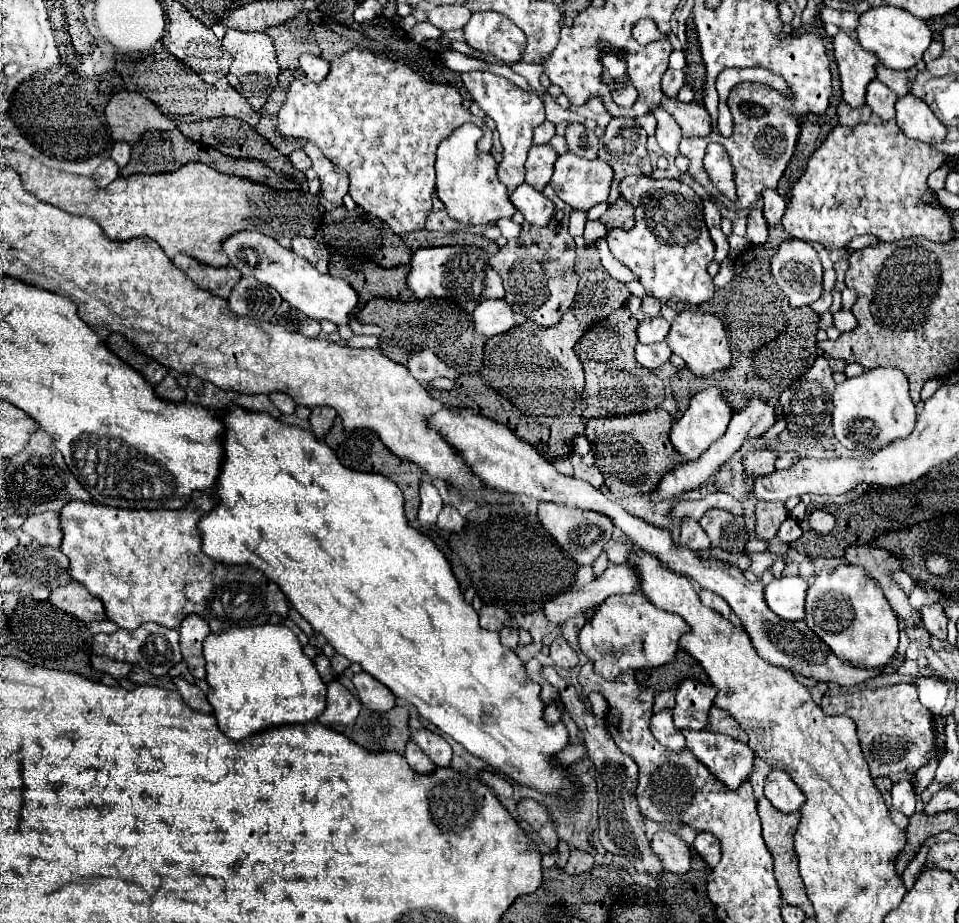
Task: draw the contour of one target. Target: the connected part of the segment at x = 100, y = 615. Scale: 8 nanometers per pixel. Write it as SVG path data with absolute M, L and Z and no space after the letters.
M69 580L67 586L59 586L51 590L49 602L71 616L77 616L83 622L105 620L105 610L101 600L91 596L87 588L75 580Z

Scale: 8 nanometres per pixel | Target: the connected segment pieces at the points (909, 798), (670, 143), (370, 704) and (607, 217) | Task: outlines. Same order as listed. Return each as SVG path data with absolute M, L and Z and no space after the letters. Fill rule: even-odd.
M899 780L891 788L891 798L893 798L893 808L903 812L905 816L911 816L915 812L915 792L909 780Z
M653 112L653 116L657 118L657 130L655 130L657 144L663 148L663 152L677 156L679 140L681 140L681 130L679 130L677 122L667 112Z
M367 672L355 674L353 684L365 708L373 712L387 712L395 706L395 696L391 696L391 690L387 690L387 686L379 684L379 680L369 676Z
M619 198L615 204L611 204L607 208L607 212L601 216L601 222L607 226L607 230L619 226L619 228L625 228L625 230L631 230L633 226L633 206Z

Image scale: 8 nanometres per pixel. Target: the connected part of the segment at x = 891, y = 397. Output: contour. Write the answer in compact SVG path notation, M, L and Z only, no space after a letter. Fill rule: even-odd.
M873 368L845 378L833 390L833 406L835 438L859 456L871 456L875 450L907 438L917 418L915 404L909 398L909 382L897 368Z

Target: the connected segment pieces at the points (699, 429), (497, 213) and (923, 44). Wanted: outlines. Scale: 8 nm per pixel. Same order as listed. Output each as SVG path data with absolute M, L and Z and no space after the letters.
M707 388L691 398L691 404L685 410L685 414L673 424L671 436L669 436L671 444L685 460L697 460L715 440L719 440L725 434L729 420L731 420L731 408L723 402L721 390Z
M475 124L459 126L437 148L437 196L445 204L447 214L461 224L495 224L503 216L513 216L515 206L509 200L507 188L497 178L497 162L491 154L479 152L477 142L481 128Z
M877 6L877 8L871 8L865 14L861 14L859 26L857 26L857 38L865 50L875 54L879 64L883 64L891 70L907 70L923 58L923 52L931 44L931 30L921 18L909 14L901 8Z

